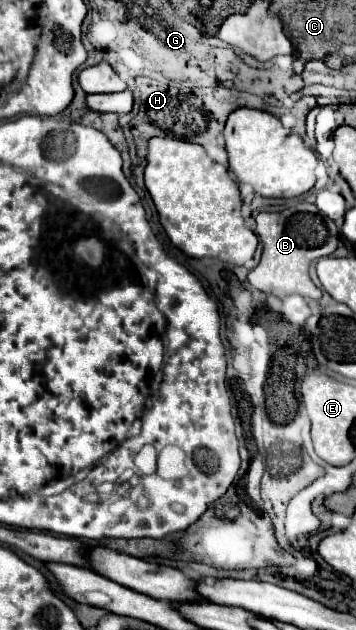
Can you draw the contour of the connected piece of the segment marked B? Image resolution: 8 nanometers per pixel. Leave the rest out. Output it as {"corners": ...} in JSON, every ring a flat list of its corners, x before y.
{"corners":[[287,208,283,212,259,212,257,214,257,236,263,242,261,262,249,272,249,284,255,290,273,296,299,294,305,298,321,298,321,290,309,278,309,266,321,256,335,252,339,244,339,228,333,220,321,212,303,212]]}

